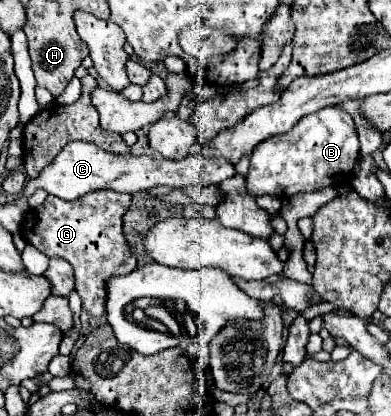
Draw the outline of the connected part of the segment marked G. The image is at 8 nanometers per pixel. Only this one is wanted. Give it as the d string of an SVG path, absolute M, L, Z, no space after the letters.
M96 190L74 202L64 202L62 198L50 194L44 204L30 214L26 228L22 228L28 244L36 246L48 258L60 256L72 264L82 308L96 318L104 314L106 280L118 274L128 274L138 264L122 234L122 216L128 206L130 194L120 194L114 190Z

